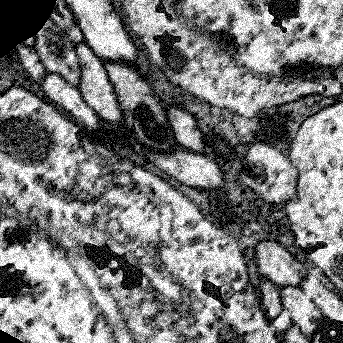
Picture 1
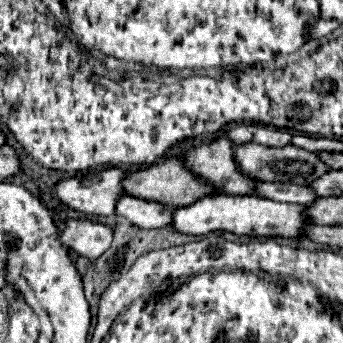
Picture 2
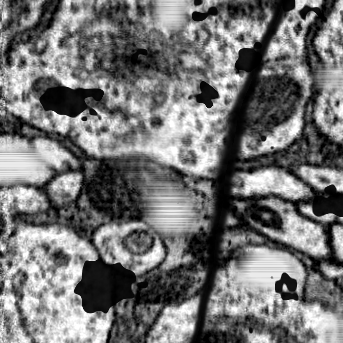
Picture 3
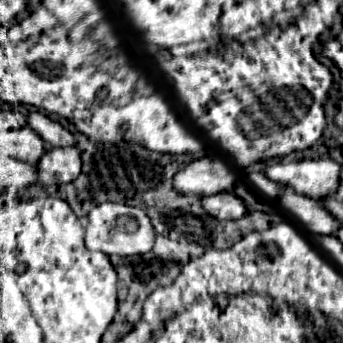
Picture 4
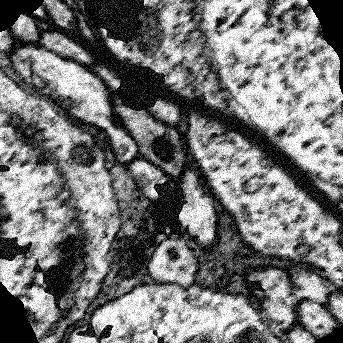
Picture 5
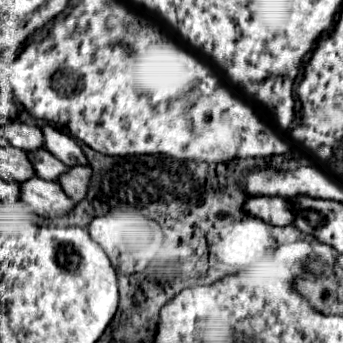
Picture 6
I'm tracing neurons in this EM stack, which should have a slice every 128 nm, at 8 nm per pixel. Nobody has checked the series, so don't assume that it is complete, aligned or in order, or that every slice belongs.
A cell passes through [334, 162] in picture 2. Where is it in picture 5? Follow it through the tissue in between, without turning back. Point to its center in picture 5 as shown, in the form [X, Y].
[63, 18]

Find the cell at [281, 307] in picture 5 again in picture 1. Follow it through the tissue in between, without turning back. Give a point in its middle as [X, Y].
[278, 264]

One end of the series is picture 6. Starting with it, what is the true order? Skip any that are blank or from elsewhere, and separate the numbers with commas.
6, 3, 4, 1, 5, 2

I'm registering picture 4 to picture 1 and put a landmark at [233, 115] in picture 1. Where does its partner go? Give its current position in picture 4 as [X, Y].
[178, 245]

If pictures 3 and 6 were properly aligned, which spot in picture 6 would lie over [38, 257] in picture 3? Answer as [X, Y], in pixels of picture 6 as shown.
[41, 243]

